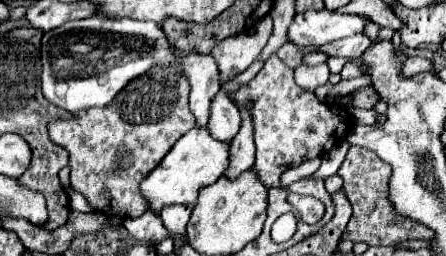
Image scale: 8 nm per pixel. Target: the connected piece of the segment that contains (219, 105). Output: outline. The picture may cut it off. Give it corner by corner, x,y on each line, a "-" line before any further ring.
255,60
243,74
235,76
235,80
227,82
219,94
215,96
213,104
211,104
211,118
209,118
209,134
219,140
219,142
231,142
235,138
235,132
239,132
239,124
241,124
241,114
239,108
229,100
229,92
239,88
243,82
251,80
261,68
263,68
263,60

